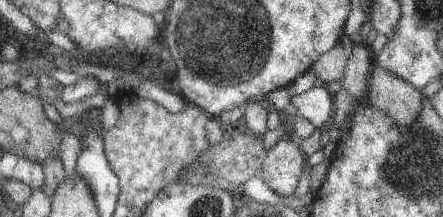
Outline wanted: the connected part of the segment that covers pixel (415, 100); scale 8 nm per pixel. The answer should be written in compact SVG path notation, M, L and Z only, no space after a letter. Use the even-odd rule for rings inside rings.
M375 64L372 68L368 80L368 104L391 118L394 126L400 130L418 120L424 104L422 88L396 78Z

